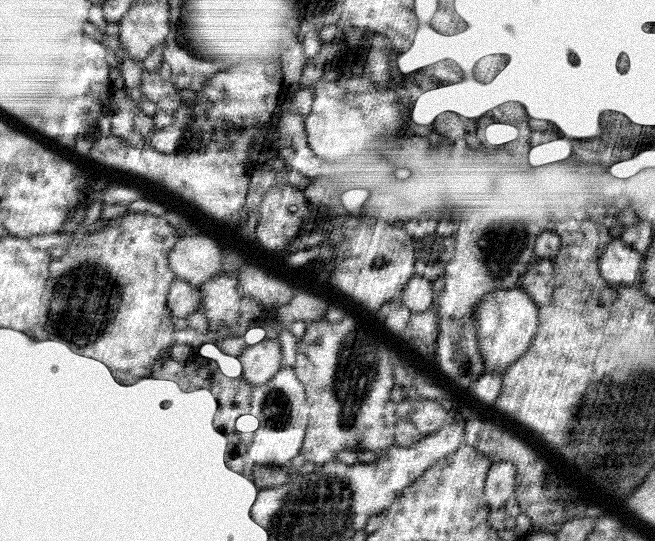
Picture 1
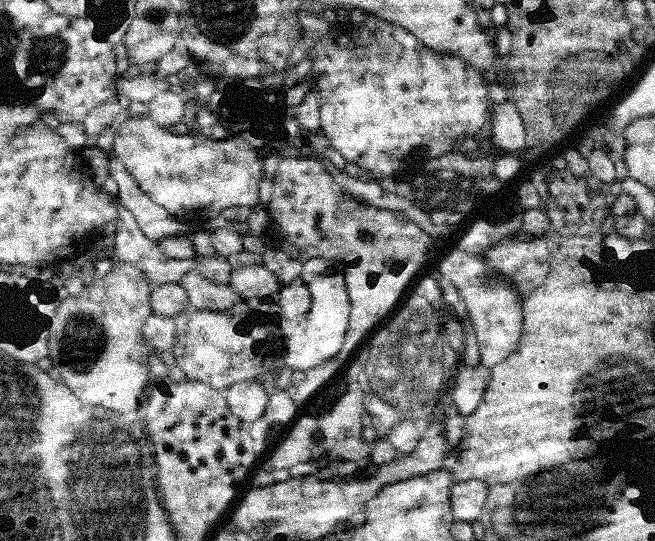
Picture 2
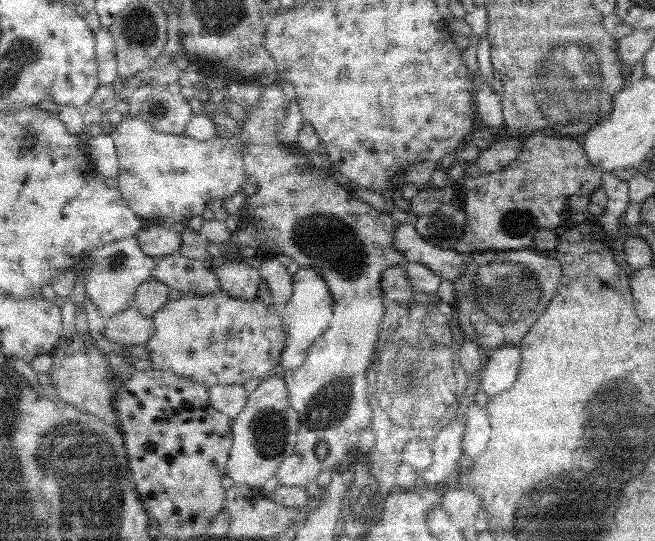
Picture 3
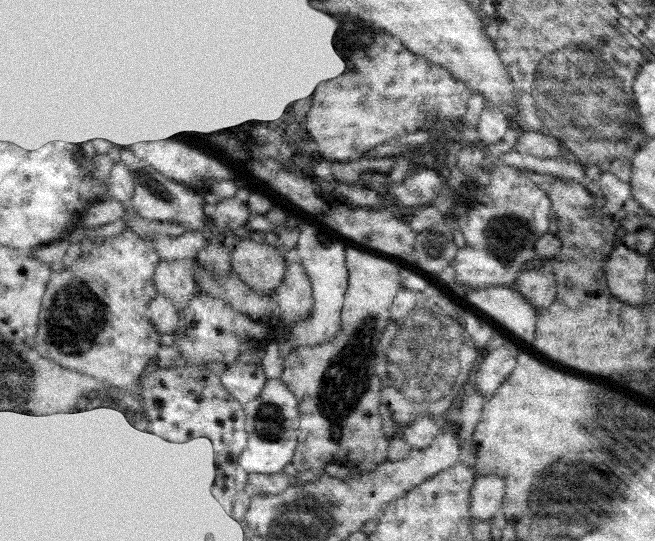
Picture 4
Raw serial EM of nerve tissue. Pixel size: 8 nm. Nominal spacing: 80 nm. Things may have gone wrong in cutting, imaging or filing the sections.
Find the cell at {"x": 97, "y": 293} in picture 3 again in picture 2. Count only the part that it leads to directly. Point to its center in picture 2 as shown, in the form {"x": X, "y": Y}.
{"x": 131, "y": 245}

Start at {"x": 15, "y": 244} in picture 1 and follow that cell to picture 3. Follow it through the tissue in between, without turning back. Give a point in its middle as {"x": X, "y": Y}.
{"x": 21, "y": 328}

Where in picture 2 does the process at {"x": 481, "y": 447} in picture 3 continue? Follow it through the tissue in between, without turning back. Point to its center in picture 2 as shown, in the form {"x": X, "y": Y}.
{"x": 471, "y": 383}

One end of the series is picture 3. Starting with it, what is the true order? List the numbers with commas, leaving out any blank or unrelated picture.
3, 2, 4, 1

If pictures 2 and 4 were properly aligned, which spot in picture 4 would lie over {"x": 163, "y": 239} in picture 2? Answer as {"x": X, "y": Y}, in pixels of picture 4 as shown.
{"x": 164, "y": 216}

